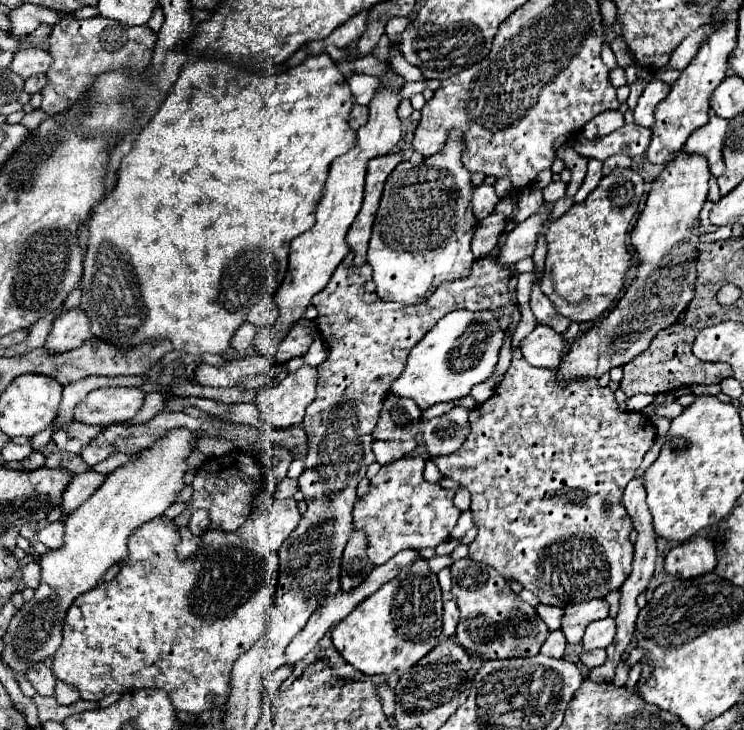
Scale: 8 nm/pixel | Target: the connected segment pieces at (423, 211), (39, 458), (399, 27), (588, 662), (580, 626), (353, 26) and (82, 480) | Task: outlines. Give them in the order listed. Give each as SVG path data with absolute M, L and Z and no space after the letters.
M450 131L448 143L436 155L426 157L418 165L412 161L402 161L388 177L384 185L384 195L380 201L380 209L376 213L370 249L368 249L368 263L374 269L374 283L376 295L382 301L398 301L398 303L420 303L436 291L436 287L444 281L464 279L472 271L474 255L470 249L472 235L478 227L478 221L472 213L472 173L462 165L464 153L464 133Z
M34 451L34 453L30 453L24 461L14 461L14 463L6 463L4 465L6 469L16 469L16 471L34 471L34 469L40 469L40 467L44 467L44 455L42 453L38 453L38 451Z
M394 17L394 19L390 19L388 25L386 25L386 35L388 37L398 37L408 27L408 23L410 23L410 19L406 19L406 17Z
M596 649L596 651L582 651L580 653L580 663L586 665L588 669L594 669L598 665L602 665L606 661L606 651L604 649Z
M594 599L588 603L568 605L564 607L564 619L562 619L562 633L566 635L568 643L580 643L586 627L592 621L608 617L608 601L606 599Z
M362 11L358 15L354 15L348 23L344 23L342 27L338 27L326 41L330 45L336 45L336 47L346 47L348 43L352 43L354 39L358 39L362 33L364 33L364 27L366 27L366 21L368 21L368 11Z
M84 471L84 475L76 475L72 479L72 485L64 493L64 515L72 513L78 505L82 505L102 483L106 475L96 471Z

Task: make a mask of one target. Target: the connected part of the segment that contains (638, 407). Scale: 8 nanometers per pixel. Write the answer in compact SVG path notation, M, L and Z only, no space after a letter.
M638 394L630 397L626 404L630 411L641 412L644 407L652 403L656 399L655 395L650 394Z

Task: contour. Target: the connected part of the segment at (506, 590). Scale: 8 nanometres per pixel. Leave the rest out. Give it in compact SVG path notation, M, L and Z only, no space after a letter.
M458 559L450 567L452 571L452 595L456 597L458 609L460 609L460 623L456 629L456 641L474 657L480 659L510 659L510 657L532 657L540 653L542 643L548 637L546 623L536 615L536 609L524 603L508 585L508 581L494 569L486 565L478 565L474 559Z

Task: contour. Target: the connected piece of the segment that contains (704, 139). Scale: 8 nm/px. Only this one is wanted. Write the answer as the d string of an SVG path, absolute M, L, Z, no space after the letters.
M712 115L710 121L704 127L698 127L686 141L684 153L686 155L702 155L706 157L710 165L710 173L714 177L720 177L724 173L724 161L722 161L722 141L726 133L728 121Z

